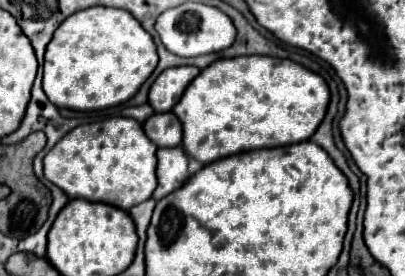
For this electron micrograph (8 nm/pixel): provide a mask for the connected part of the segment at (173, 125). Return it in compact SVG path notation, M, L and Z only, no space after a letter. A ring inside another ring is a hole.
M154 113L142 127L156 147L176 147L182 141L182 125L174 113Z

